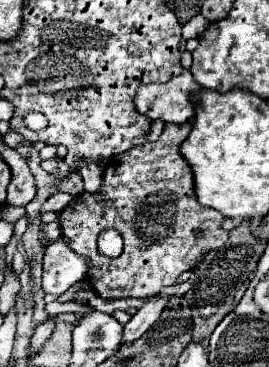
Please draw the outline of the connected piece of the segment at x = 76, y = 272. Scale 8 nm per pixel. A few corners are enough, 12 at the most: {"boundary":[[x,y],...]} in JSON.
{"boundary":[[63,239],[45,249],[41,287],[61,295],[87,277]]}

